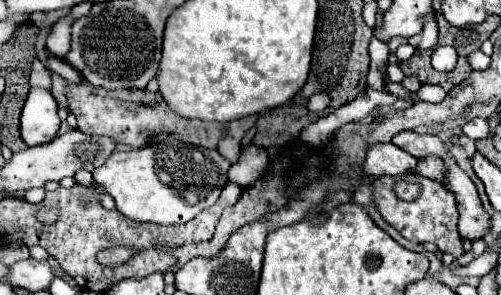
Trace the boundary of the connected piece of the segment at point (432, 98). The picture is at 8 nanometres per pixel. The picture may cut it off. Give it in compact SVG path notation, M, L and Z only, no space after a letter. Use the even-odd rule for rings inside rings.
M421 85L421 89L415 93L413 101L427 101L427 103L441 103L447 97L447 93L439 85Z

